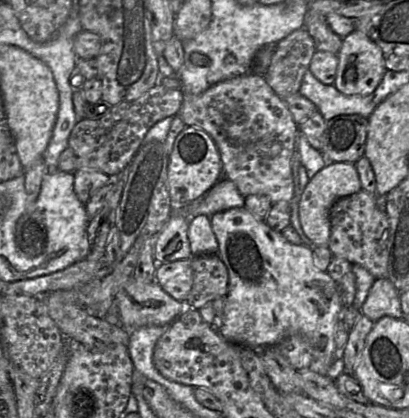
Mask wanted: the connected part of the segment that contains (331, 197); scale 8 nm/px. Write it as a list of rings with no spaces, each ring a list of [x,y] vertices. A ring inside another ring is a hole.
[[[333,162],[321,169],[309,179],[299,202],[299,220],[305,235],[313,246],[328,246],[330,238],[330,209],[340,198],[355,194],[361,190],[359,175],[354,163]]]

